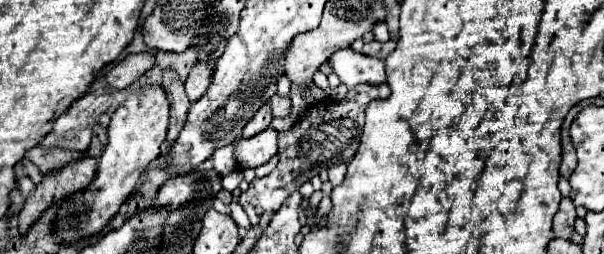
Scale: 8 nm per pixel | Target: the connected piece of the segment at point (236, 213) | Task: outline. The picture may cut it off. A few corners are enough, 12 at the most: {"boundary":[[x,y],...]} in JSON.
{"boundary":[[230,203],[230,217],[242,229],[250,227],[246,211]]}

